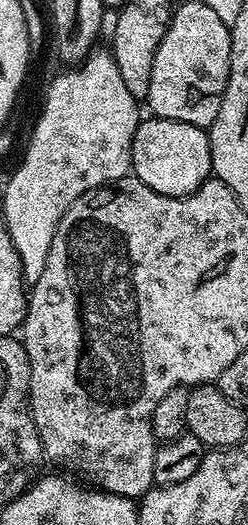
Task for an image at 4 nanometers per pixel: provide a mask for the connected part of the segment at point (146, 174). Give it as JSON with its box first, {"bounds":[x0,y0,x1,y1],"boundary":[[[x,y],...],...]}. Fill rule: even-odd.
{"bounds":[130,116,212,197],"boundary":[[[151,116],[149,120],[139,120],[138,130],[132,139],[130,163],[133,176],[140,178],[148,187],[152,187],[152,191],[163,193],[169,197],[186,197],[190,193],[195,193],[212,173],[209,132],[192,123],[180,123],[163,117]]]}

